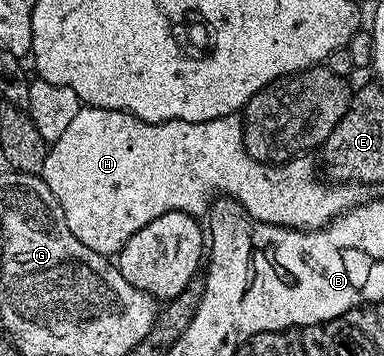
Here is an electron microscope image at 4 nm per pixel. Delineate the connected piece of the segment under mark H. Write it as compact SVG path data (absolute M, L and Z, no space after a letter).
M84 105L81 106L78 117L74 117L74 121L70 121L66 133L62 133L62 137L58 137L58 141L51 143L43 156L42 178L46 181L46 185L50 185L50 193L54 193L54 197L58 197L58 205L62 205L62 213L66 217L66 225L70 225L70 233L74 233L74 237L78 237L78 241L82 241L82 245L94 249L94 253L116 257L119 256L121 247L126 245L126 241L130 241L130 237L134 237L134 233L138 233L139 227L150 225L150 221L162 217L162 213L181 211L197 217L207 216L208 206L212 204L215 195L241 203L244 212L250 218L258 220L259 223L269 223L275 227L293 227L296 231L318 231L321 227L328 226L336 216L344 214L349 207L365 202L366 194L364 195L365 188L363 186L355 183L333 183L325 181L323 178L320 180L316 176L316 171L312 168L310 160L311 158L301 157L279 165L254 161L248 156L244 148L244 124L239 114L218 117L214 121L206 121L205 123L182 121L181 119L171 119L165 123L147 123L138 117L127 115L125 111L111 111L110 109Z

